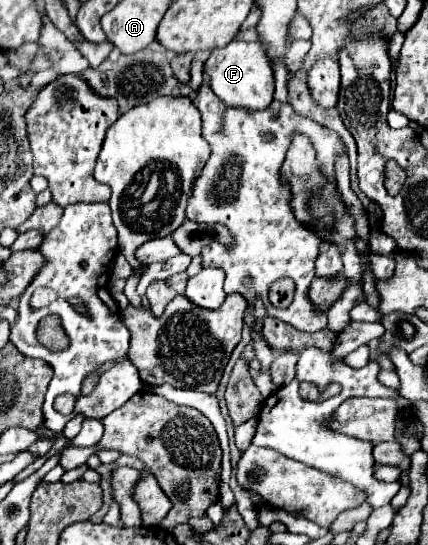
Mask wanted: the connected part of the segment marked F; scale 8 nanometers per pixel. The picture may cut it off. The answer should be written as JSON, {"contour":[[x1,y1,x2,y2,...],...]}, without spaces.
{"contour":[[231,41,227,47,213,49,205,61,205,75,213,93,229,107,261,111,267,109,273,101,275,79,273,79,273,61,269,57,267,45,263,43,245,43]]}

